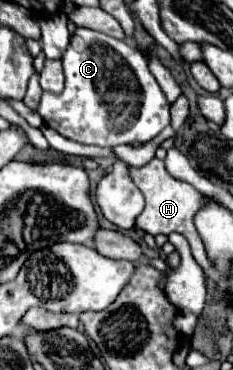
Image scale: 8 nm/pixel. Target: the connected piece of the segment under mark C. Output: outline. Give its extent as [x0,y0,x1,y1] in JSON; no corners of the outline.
[38,28,170,146]

